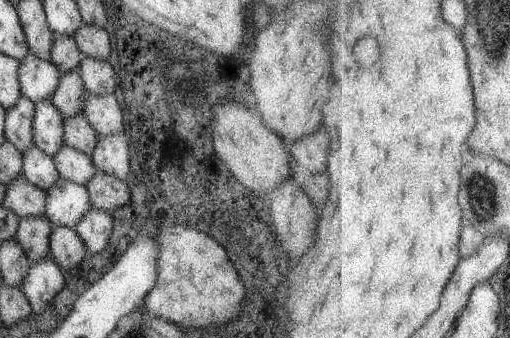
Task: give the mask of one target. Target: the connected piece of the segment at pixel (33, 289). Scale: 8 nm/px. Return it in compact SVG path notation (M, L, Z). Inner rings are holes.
M46 255L43 260L30 264L19 288L33 314L41 314L63 286L65 280L59 266Z

